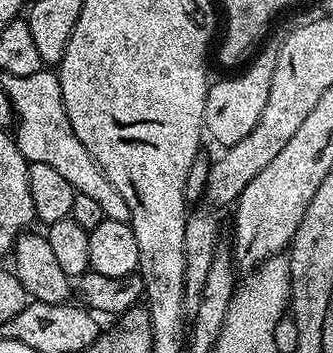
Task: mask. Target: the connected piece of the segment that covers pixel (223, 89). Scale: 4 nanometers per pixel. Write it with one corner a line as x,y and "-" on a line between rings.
273,48
266,49
243,73
238,73
235,77
230,77
227,81
218,81
209,86
206,90
206,123
205,132
214,141
219,141
219,146
229,147
240,143
240,139
244,139
244,135
248,135
248,131
252,131
252,127
256,127
256,123
260,119
260,111
264,111
264,103
268,103
268,91
272,91
272,71
276,67
277,52

